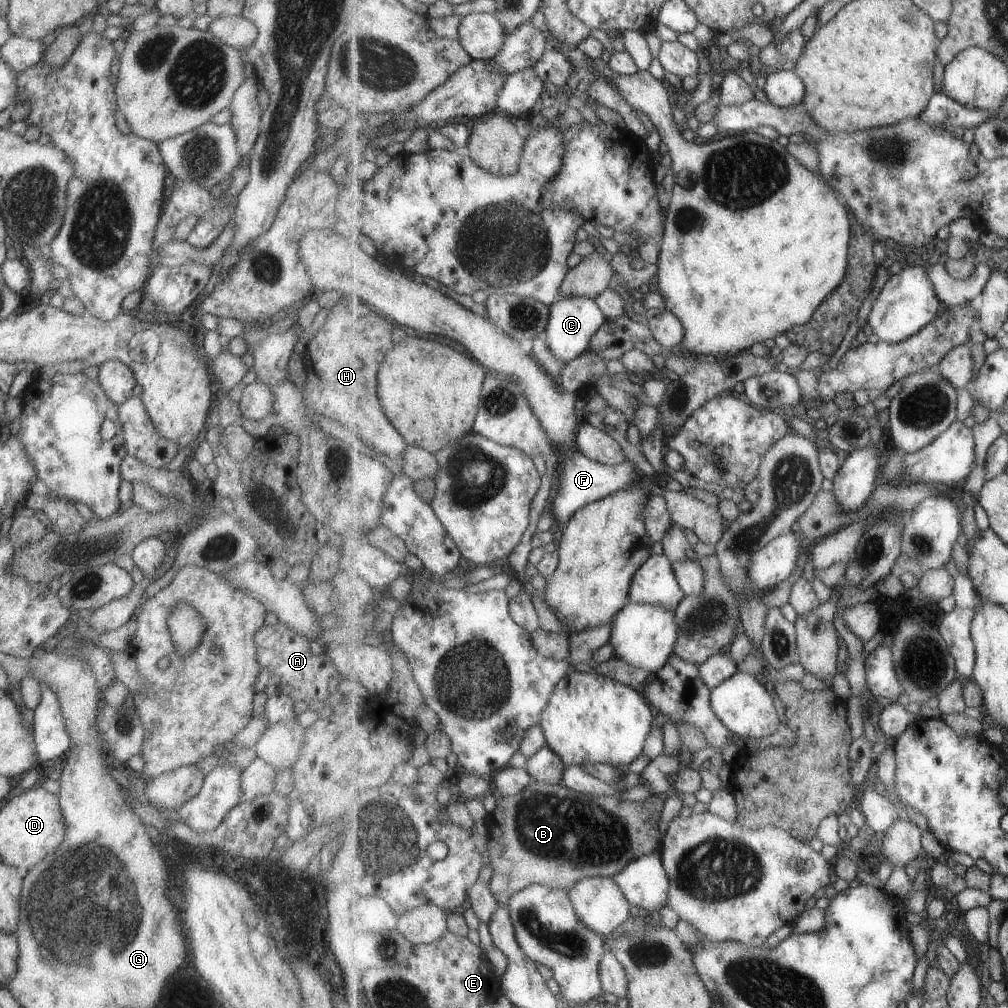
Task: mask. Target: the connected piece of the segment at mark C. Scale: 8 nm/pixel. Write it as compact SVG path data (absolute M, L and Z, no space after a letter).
M587 297L562 298L551 306L551 311L551 322L545 336L556 357L566 363L581 357L586 350L591 348L594 336L608 320L597 300Z

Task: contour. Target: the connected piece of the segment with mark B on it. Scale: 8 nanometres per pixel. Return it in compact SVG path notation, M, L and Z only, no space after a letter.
M533 779L532 784L522 790L520 794L514 794L514 796L505 796L499 794L499 801L497 802L497 809L486 816L486 824L490 829L489 835L489 851L490 851L490 863L494 869L494 875L492 882L490 883L491 890L494 895L498 898L500 904L504 906L510 905L510 900L525 890L527 886L533 886L534 884L541 883L549 885L553 888L558 889L574 889L578 883L587 877L616 877L622 873L622 870L628 866L628 862L633 862L636 858L647 856L652 854L654 850L657 850L657 846L662 845L662 837L660 837L660 818L662 818L662 812L664 812L664 804L666 800L670 798L669 794L653 794L645 802L630 802L630 800L622 800L619 795L615 796L597 796L594 794L587 794L582 792L574 791L569 787L562 784L550 784L550 782L544 782L544 780Z

